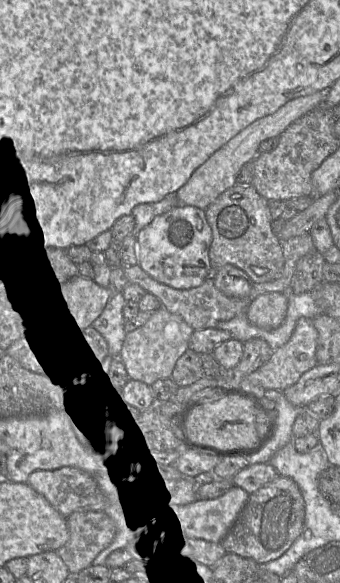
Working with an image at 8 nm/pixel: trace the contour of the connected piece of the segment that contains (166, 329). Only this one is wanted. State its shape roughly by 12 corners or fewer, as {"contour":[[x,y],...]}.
{"contour":[[164,308],[127,332],[130,380],[171,378],[194,329]]}

